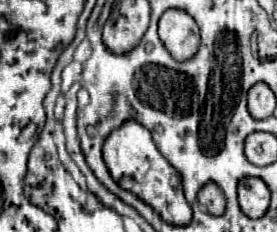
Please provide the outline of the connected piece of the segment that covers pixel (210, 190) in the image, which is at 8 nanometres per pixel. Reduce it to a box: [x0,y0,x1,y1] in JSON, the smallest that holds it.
[197,182,225,216]

